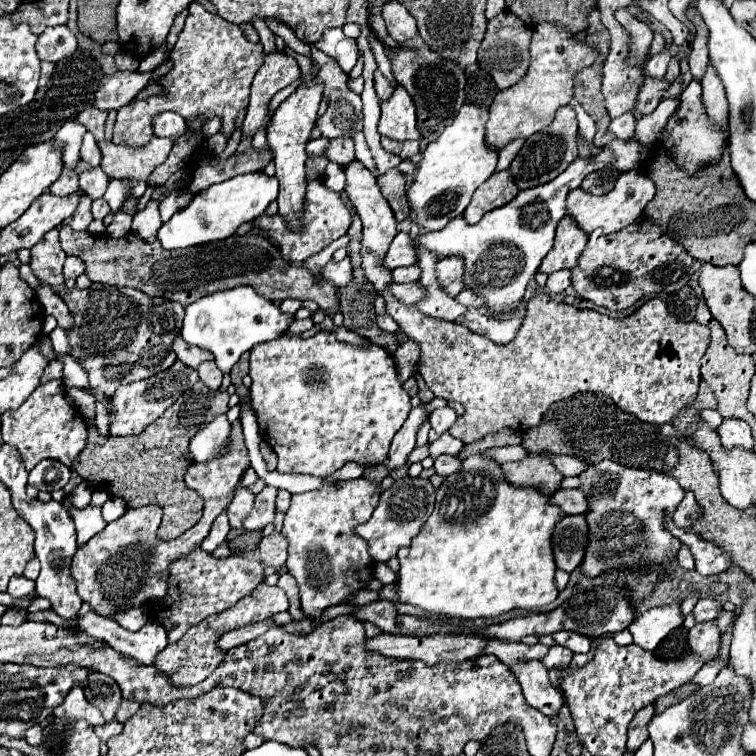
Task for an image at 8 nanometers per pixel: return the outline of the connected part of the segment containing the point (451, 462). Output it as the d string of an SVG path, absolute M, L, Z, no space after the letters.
M441 455L435 459L435 473L449 477L453 473L457 473L461 469L461 459L459 457L451 457L451 455Z

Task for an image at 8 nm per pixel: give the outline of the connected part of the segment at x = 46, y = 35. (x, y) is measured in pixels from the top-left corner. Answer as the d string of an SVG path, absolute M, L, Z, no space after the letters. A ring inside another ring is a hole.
M65 25L45 29L37 41L39 59L53 61L53 63L69 57L69 53L73 53L73 49L77 49L77 39Z

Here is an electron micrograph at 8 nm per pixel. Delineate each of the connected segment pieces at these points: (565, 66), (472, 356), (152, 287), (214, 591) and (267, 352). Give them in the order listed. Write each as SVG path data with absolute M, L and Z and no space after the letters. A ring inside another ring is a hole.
M541 23L533 31L531 41L531 65L527 75L507 91L499 91L489 109L489 121L485 125L485 143L491 149L503 149L517 137L527 139L533 133L547 127L555 111L567 105L573 97L573 73L591 65L597 53L583 41L573 41L571 33L557 25Z
M355 159L353 163L343 165L343 169L347 177L345 193L363 221L361 267L365 271L365 279L369 279L375 285L375 289L383 293L387 313L397 321L401 331L409 339L419 343L421 377L425 379L433 395L447 401L459 401L465 407L465 413L457 417L457 421L449 429L453 437L461 439L463 443L475 443L485 435L497 433L507 427L515 429L517 433L533 429L543 421L543 415L553 403L567 399L575 393L603 393L609 399L613 399L613 403L621 411L627 411L635 415L639 421L653 423L653 425L671 423L671 419L679 413L679 409L693 403L701 381L699 375L701 357L705 355L709 345L709 329L705 329L697 321L691 323L677 321L667 311L665 303L659 297L649 299L629 317L613 319L607 315L599 315L595 309L577 309L573 305L557 303L549 299L547 293L539 293L531 297L531 301L527 303L527 315L523 319L523 325L517 337L507 345L495 345L493 341L469 331L465 325L427 317L415 311L411 305L401 305L399 301L395 301L387 291L387 285L391 283L391 271L381 265L393 237L397 235L393 211L387 199L381 195L375 175L361 161Z
M69 227L59 229L59 241L67 255L75 255L85 263L85 275L93 283L105 283L115 287L131 287L139 289L153 297L173 299L181 305L189 305L205 295L211 295L221 289L231 289L239 285L249 285L261 293L261 297L271 301L291 299L311 299L323 311L339 309L339 301L335 297L335 287L329 281L315 283L313 275L305 267L297 267L285 261L279 249L265 235L247 233L233 235L223 241L213 241L209 245L199 245L193 249L177 249L165 251L159 241L143 241L135 233L127 233L125 237L93 237L87 231L73 231Z
M195 549L187 557L174 561L169 567L169 587L163 599L151 601L149 613L161 621L167 629L169 643L181 639L193 625L203 621L213 613L221 613L233 607L241 597L251 593L259 581L263 581L263 563L249 561L239 555L229 555L225 559L215 559L213 555Z
M285 333L277 341L255 345L251 349L251 401L257 415L261 437L277 453L279 473L309 473L327 477L347 461L383 463L393 435L401 429L411 411L409 395L403 391L395 373L395 359L379 345L351 345L337 341L331 333L317 333L311 339L299 339Z

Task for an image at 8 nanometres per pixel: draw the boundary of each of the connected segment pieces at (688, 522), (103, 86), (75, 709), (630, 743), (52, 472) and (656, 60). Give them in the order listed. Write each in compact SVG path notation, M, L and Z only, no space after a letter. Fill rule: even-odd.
M685 491L685 497L673 515L673 523L685 531L693 531L693 523L701 521L701 517L703 517L703 509L697 503L695 495L691 491Z
M117 71L115 75L107 75L99 81L97 93L93 97L95 107L101 111L109 109L121 109L127 105L151 79L159 79L151 73L141 75L141 73L127 73L127 71Z
M79 685L69 691L69 695L65 697L65 701L55 709L53 715L59 717L59 719L69 719L69 721L85 719L93 727L105 723L103 717L101 717L101 713L99 713L99 709L93 707L93 705L89 705L89 701L85 699L83 689Z
M647 705L645 709L637 711L637 715L633 717L633 721L629 723L629 731L627 731L627 751L635 753L639 749L639 745L643 741L647 741L649 733L647 733L647 723L653 717L653 705Z
M47 459L43 463L37 463L35 469L29 473L29 485L39 491L57 491L63 489L65 483L71 477L71 469L67 465L61 465L59 461Z
M665 47L661 53L657 53L657 55L649 57L649 59L647 59L647 63L643 65L643 75L659 81L659 79L665 75L667 63L669 63L669 59L671 59L669 51L671 51L671 47Z

